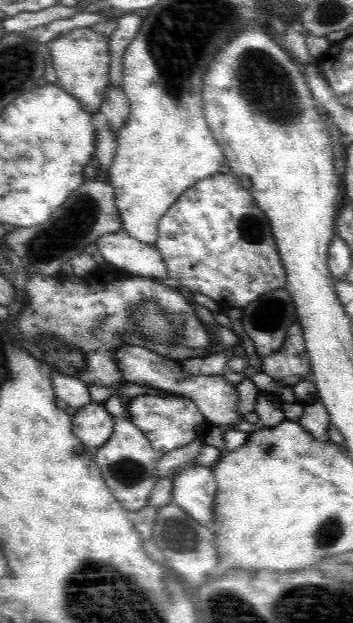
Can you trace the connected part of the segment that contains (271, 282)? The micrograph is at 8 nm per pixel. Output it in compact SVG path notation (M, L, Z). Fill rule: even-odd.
M214 173L214 175L196 181L190 189L186 189L184 193L181 193L180 197L178 197L178 201L176 201L176 203L174 203L174 205L164 213L160 220L156 246L166 262L169 277L180 281L181 285L187 289L189 295L194 292L203 293L204 295L208 295L208 297L214 299L214 301L216 301L221 307L226 307L226 309L228 307L244 309L250 301L258 299L260 295L264 295L264 293L270 292L274 289L287 287L287 273L284 269L283 263L281 262L281 257L277 250L275 237L273 236L268 216L258 207L252 194L248 193L248 190L244 188L244 186L231 173Z

